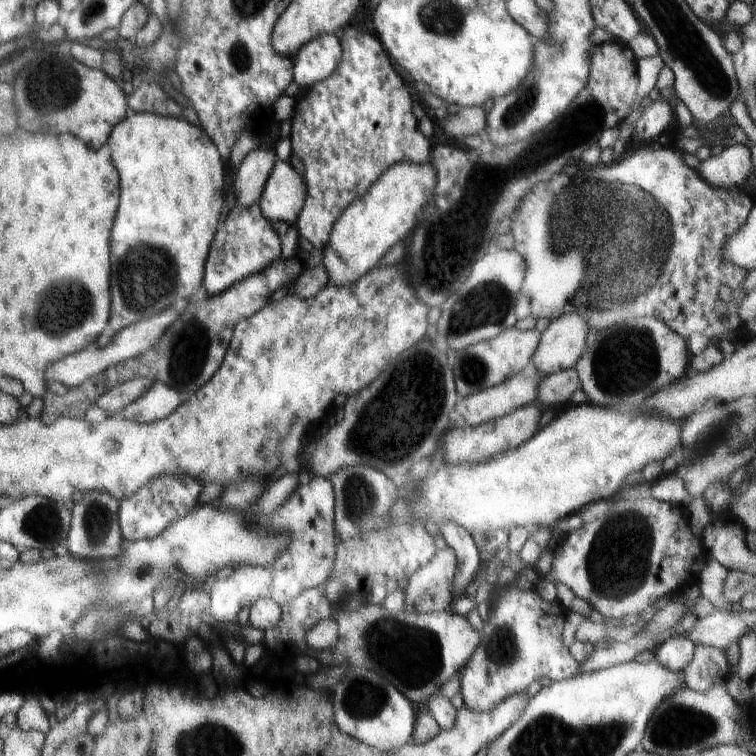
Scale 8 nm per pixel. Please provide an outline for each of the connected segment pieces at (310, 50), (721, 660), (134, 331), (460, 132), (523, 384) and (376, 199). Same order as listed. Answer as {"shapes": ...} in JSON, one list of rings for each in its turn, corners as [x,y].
{"shapes":[[[[322,33],[304,44],[292,59],[293,82],[306,88],[326,80],[342,60],[342,44],[336,35]]],[[[697,644],[692,662],[684,668],[684,685],[705,692],[711,686],[726,684],[728,664],[725,651]]],[[[170,308],[160,314],[155,314],[150,318],[139,320],[137,323],[122,328],[121,331],[116,332],[110,342],[103,348],[96,345],[91,348],[87,346],[76,353],[71,353],[70,356],[62,357],[62,360],[54,361],[54,364],[50,364],[46,368],[46,384],[59,389],[76,387],[77,384],[82,384],[85,380],[88,380],[90,376],[98,375],[110,367],[119,366],[121,363],[126,362],[126,360],[144,354],[144,351],[153,346],[154,342],[164,334],[166,328],[178,318],[178,315]]],[[[448,107],[448,116],[439,121],[446,134],[452,138],[457,138],[462,141],[467,136],[472,134],[477,135],[478,132],[486,129],[487,114],[484,107],[478,108],[468,107]]],[[[537,371],[533,376],[518,373],[514,378],[478,394],[465,397],[458,395],[456,412],[460,413],[467,424],[475,427],[516,412],[528,404],[538,405],[538,384],[542,378],[544,375]]],[[[402,161],[390,166],[363,197],[356,197],[332,226],[330,240],[323,248],[323,263],[328,276],[327,284],[350,288],[370,270],[378,267],[380,260],[394,244],[404,240],[418,222],[422,208],[434,200],[436,169],[432,164],[414,164]]]]}

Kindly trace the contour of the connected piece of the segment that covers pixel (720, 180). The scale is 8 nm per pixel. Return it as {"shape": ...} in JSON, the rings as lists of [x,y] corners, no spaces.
{"shape":[[[737,143],[702,161],[700,173],[710,184],[724,189],[743,189],[746,178],[750,176],[752,166],[748,147]]]}

